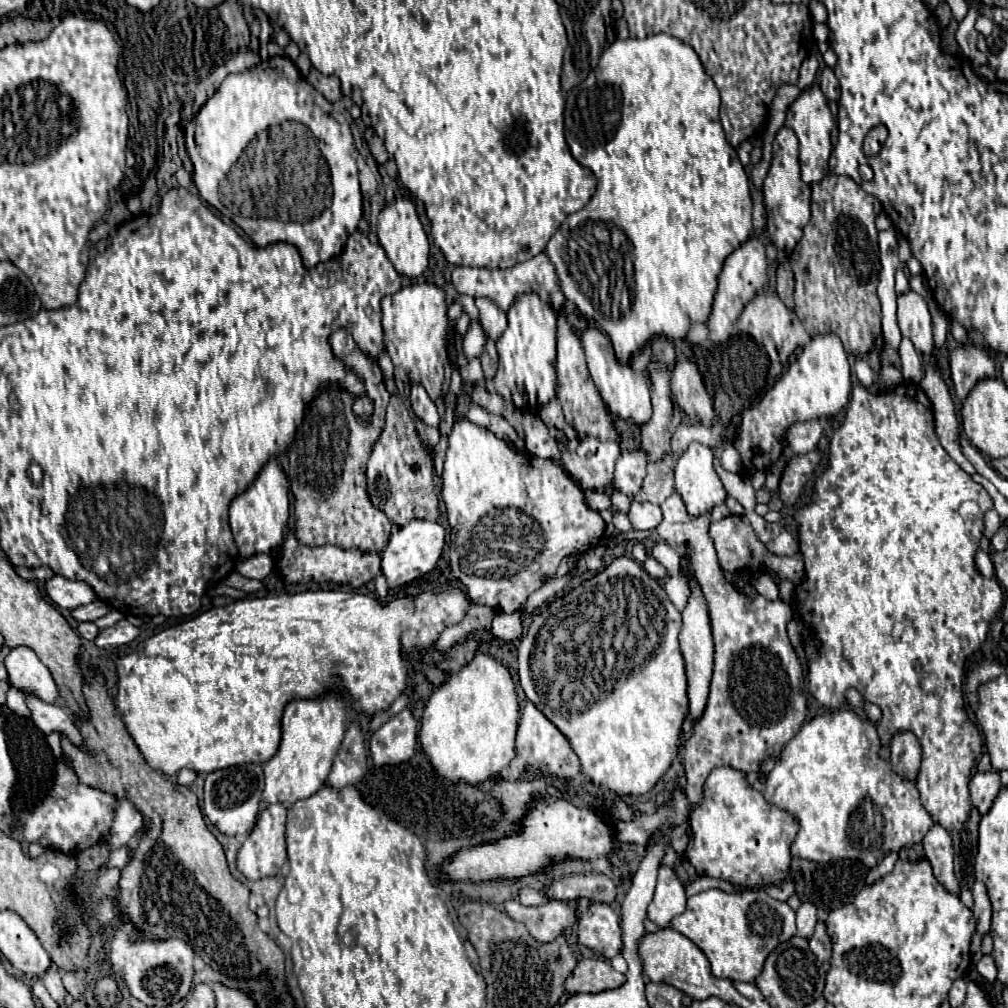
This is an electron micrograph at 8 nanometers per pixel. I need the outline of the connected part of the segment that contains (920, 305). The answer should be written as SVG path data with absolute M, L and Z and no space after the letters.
M909 290L897 298L897 322L903 336L909 336L915 350L933 352L933 318L923 296Z

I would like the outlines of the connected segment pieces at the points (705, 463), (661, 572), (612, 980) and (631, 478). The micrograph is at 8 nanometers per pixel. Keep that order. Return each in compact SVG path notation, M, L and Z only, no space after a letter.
M697 442L689 444L675 466L675 490L681 494L691 516L699 516L725 502L727 494L713 470L711 448Z
M649 556L645 562L643 562L643 568L647 570L647 574L649 574L651 578L657 578L657 580L667 576L667 570L665 570L665 568L663 568L663 566L661 566L661 564L655 560L655 558L651 558L651 556Z
M581 958L577 968L565 980L565 990L569 994L577 992L603 992L619 988L625 982L625 976L615 972L611 962L603 958Z
M643 448L637 450L623 450L617 468L615 468L615 488L623 490L623 494L633 496L635 490L643 484L643 476L647 468L647 454Z

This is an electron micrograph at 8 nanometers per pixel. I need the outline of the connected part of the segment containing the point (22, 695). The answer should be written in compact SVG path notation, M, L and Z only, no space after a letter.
M13 648L5 658L9 672L7 706L19 716L31 716L27 698L35 696L47 704L57 704L57 688L49 668L29 648Z

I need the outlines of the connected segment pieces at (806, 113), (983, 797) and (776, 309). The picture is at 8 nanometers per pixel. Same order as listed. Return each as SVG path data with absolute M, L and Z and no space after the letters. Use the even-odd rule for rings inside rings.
M813 84L809 90L801 92L801 96L789 106L785 126L791 128L801 144L801 178L805 184L819 184L829 174L829 154L831 154L831 128L833 128L833 116L827 106L827 98L819 90L817 84Z
M977 772L969 782L969 790L971 790L971 804L979 810L979 814L987 814L997 792L1001 790L999 774L997 772Z
M757 294L747 306L745 310L741 312L739 320L737 320L737 328L739 332L743 334L749 334L753 336L755 340L763 342L763 346L766 349L766 352L771 361L779 361L781 356L781 362L787 366L789 362L789 356L807 344L809 340L809 334L805 332L805 328L801 326L799 318L795 318L795 312L787 310L783 306L783 302L775 296L775 294ZM779 352L779 353L778 353Z

